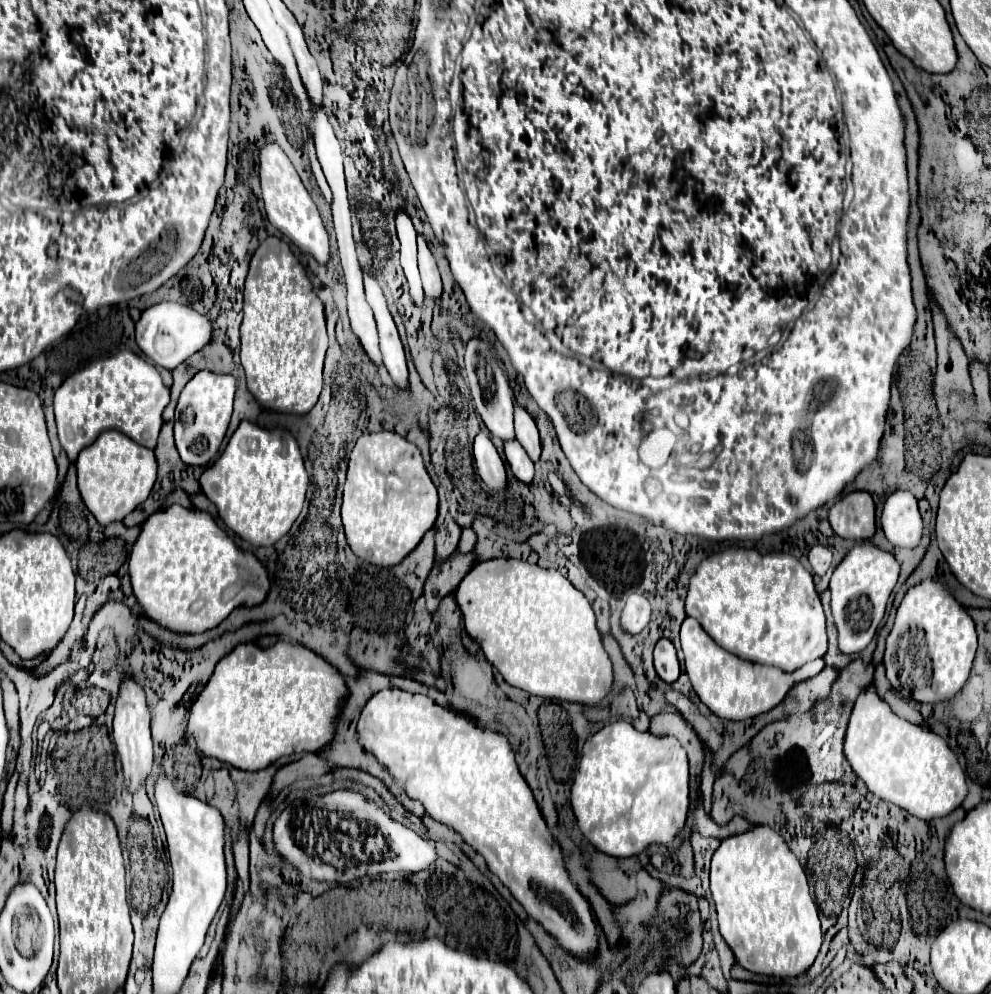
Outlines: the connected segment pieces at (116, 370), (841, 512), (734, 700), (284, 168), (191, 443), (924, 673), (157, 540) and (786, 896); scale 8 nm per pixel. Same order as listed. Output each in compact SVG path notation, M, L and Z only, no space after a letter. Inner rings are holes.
M120 351L76 371L56 389L54 413L60 445L70 463L74 463L78 453L94 443L102 431L118 429L138 445L154 449L164 423L162 411L168 401L170 389L162 385L162 377L156 367L132 351Z
M866 491L840 497L828 511L828 521L836 535L844 539L870 539L876 531L874 501Z
M692 617L684 619L680 639L686 659L686 673L690 677L696 695L714 715L730 721L744 721L774 709L796 683L815 676L825 667L824 660L818 658L806 663L794 673L784 673L778 667L744 661L728 653L726 649L718 647L714 639L710 639L710 635L702 629L702 625Z
M268 143L260 149L260 185L268 221L294 245L298 245L304 253L310 253L318 263L326 263L330 257L330 249L328 249L328 233L324 229L320 213L312 197L308 195L306 187L302 185L294 165L276 143Z
M210 371L196 373L182 389L176 405L174 439L176 449L186 465L208 465L216 457L230 423L234 391L236 379L232 375L216 375Z
M924 579L910 587L896 611L894 627L886 639L884 667L890 685L904 699L916 699L920 703L950 699L966 683L974 653L974 621L954 599L950 589L936 579Z
M170 505L168 509L150 515L142 523L140 537L134 543L132 555L130 555L130 581L132 581L134 595L142 605L142 609L146 611L146 615L158 625L174 633L204 633L212 627L218 627L236 607L260 605L262 599L266 599L268 587L270 587L268 571L254 553L242 551L230 539L230 535L216 525L210 513L200 509L186 509L182 505ZM242 571L256 575L262 581L262 587L254 587L248 583L242 589L238 589L234 597L230 597L228 587L234 587L238 583L238 577Z
M770 827L728 837L712 857L710 889L720 935L744 969L772 977L796 977L812 967L820 943L820 919L806 873L784 839Z

